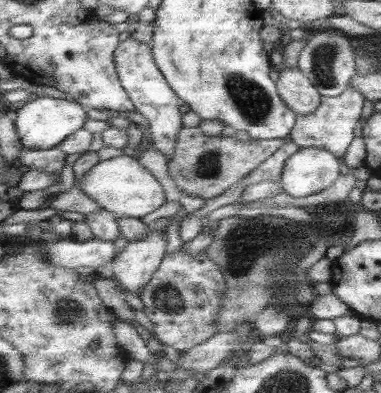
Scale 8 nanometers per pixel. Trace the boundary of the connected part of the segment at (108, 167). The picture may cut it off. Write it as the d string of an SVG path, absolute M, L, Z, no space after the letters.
M126 154L101 160L83 176L77 186L83 195L89 196L103 210L114 214L117 218L141 219L167 202L157 179L139 163L137 158Z

